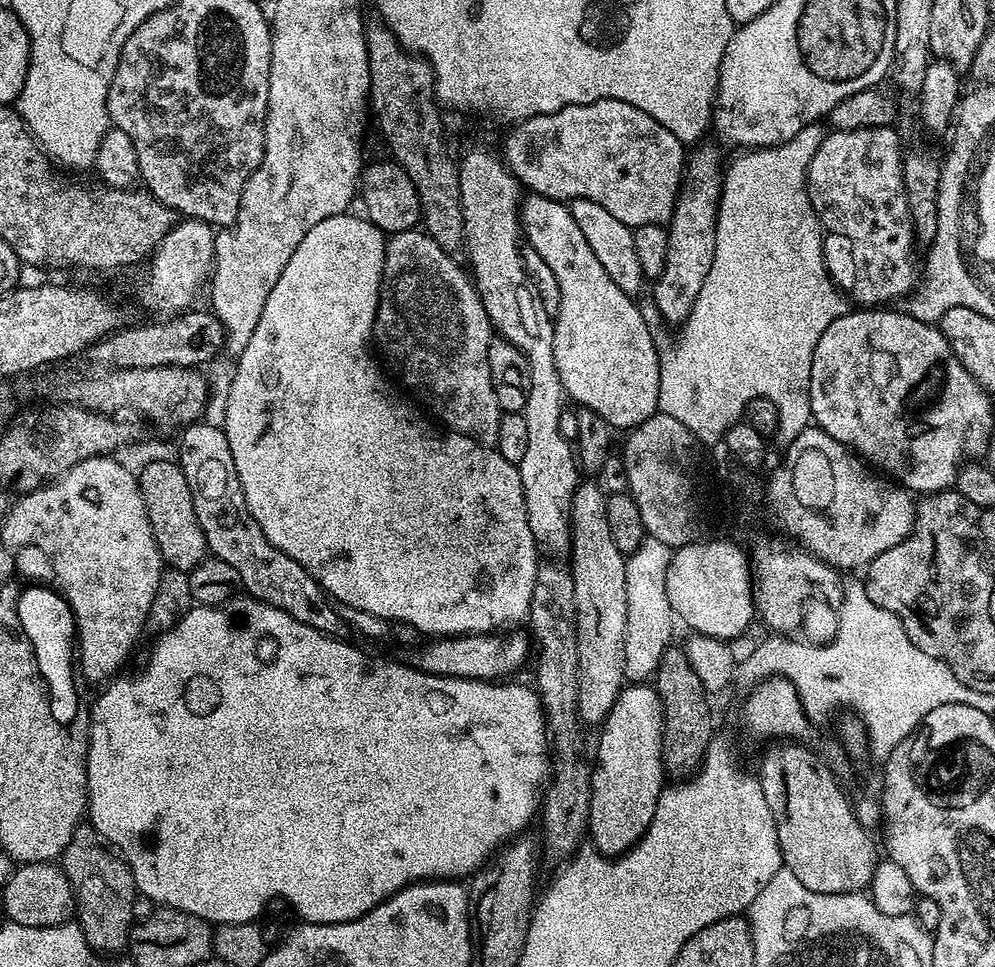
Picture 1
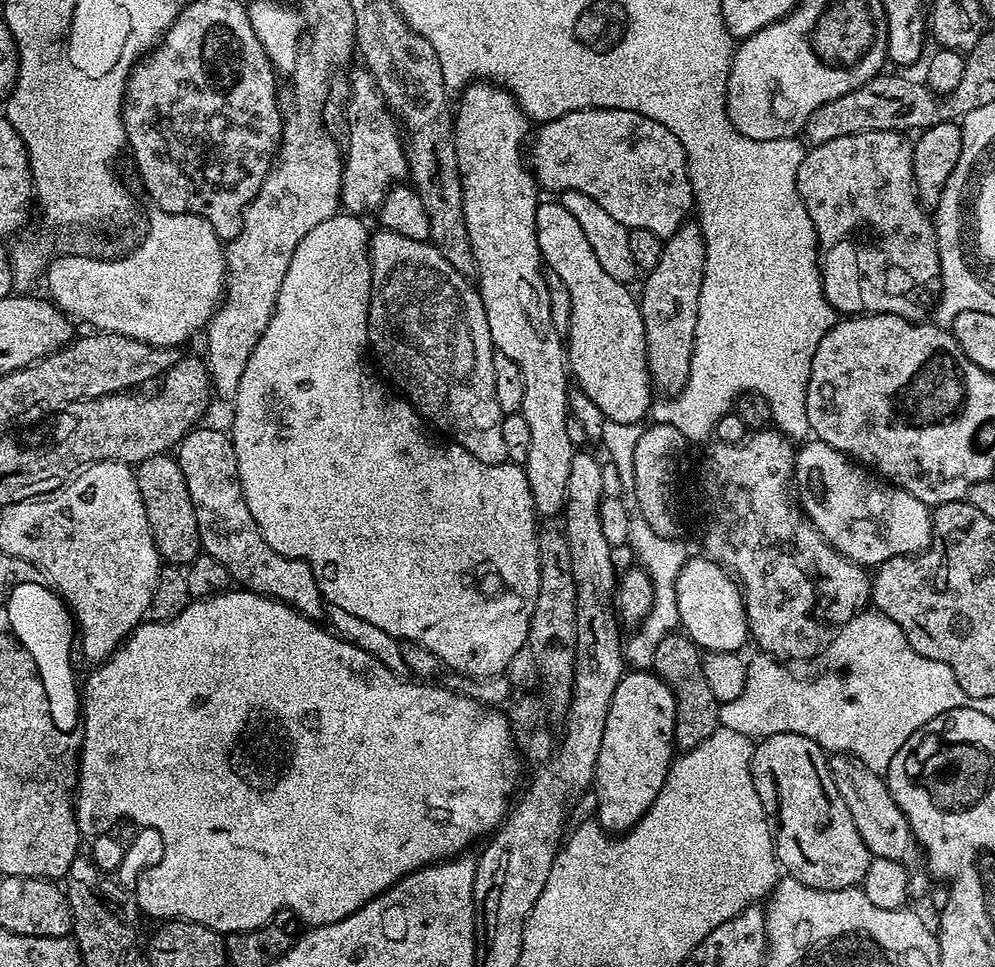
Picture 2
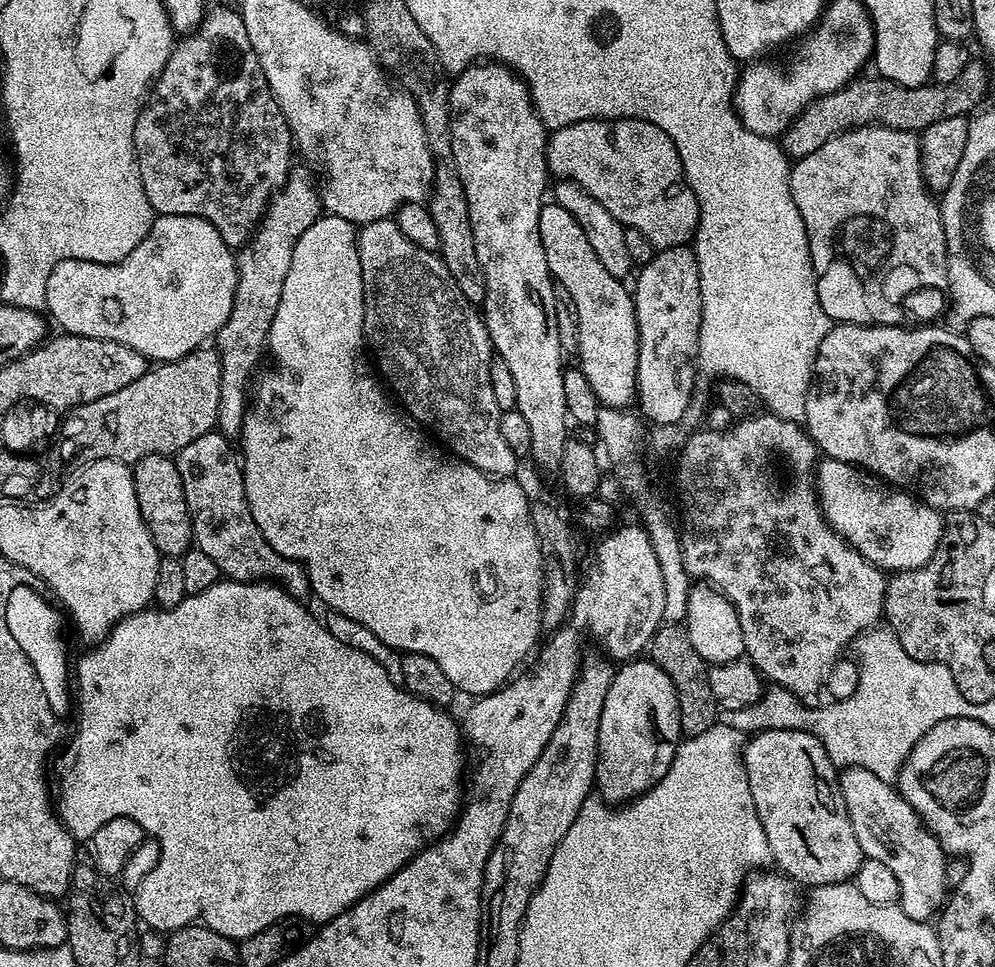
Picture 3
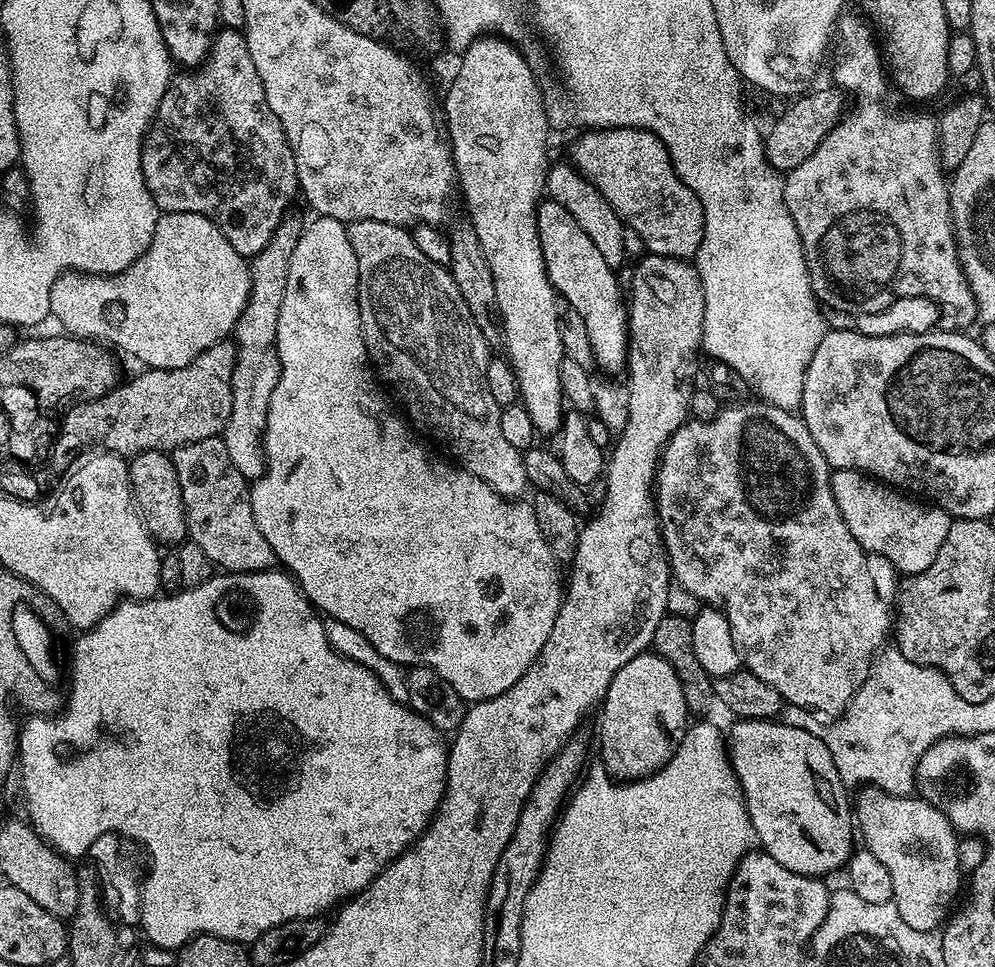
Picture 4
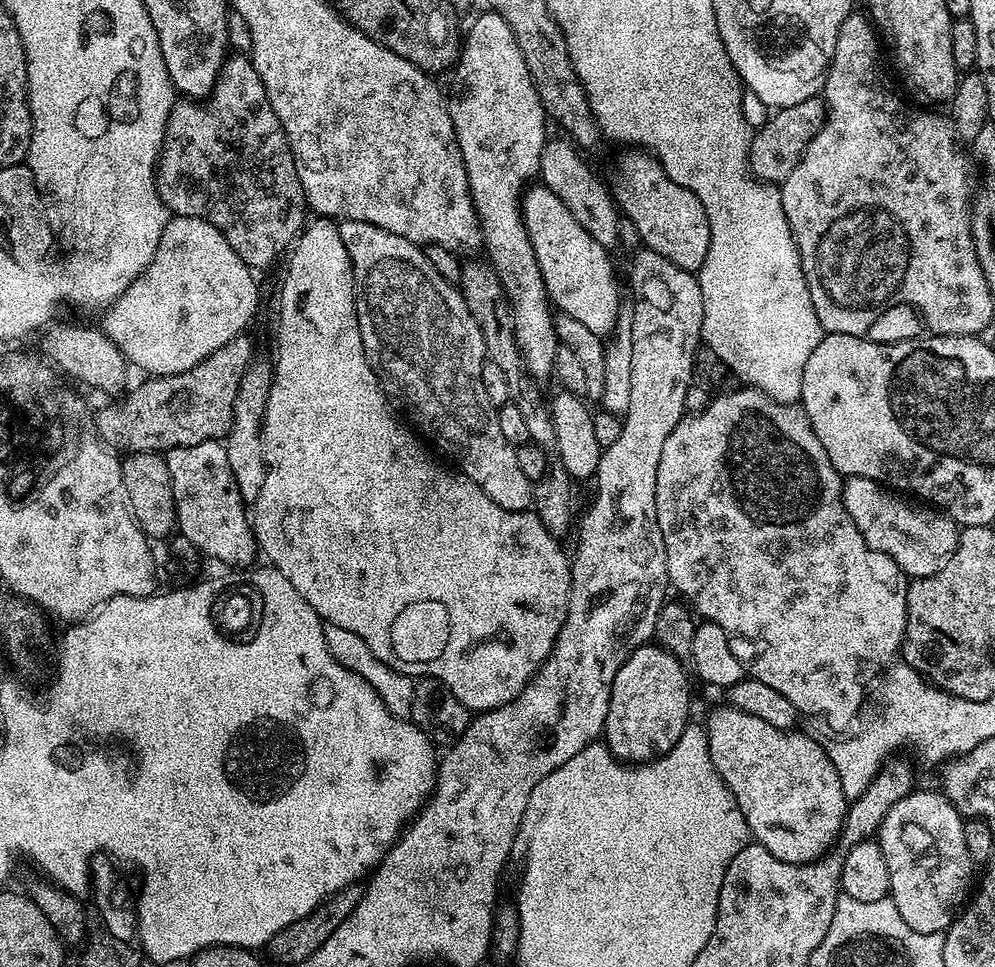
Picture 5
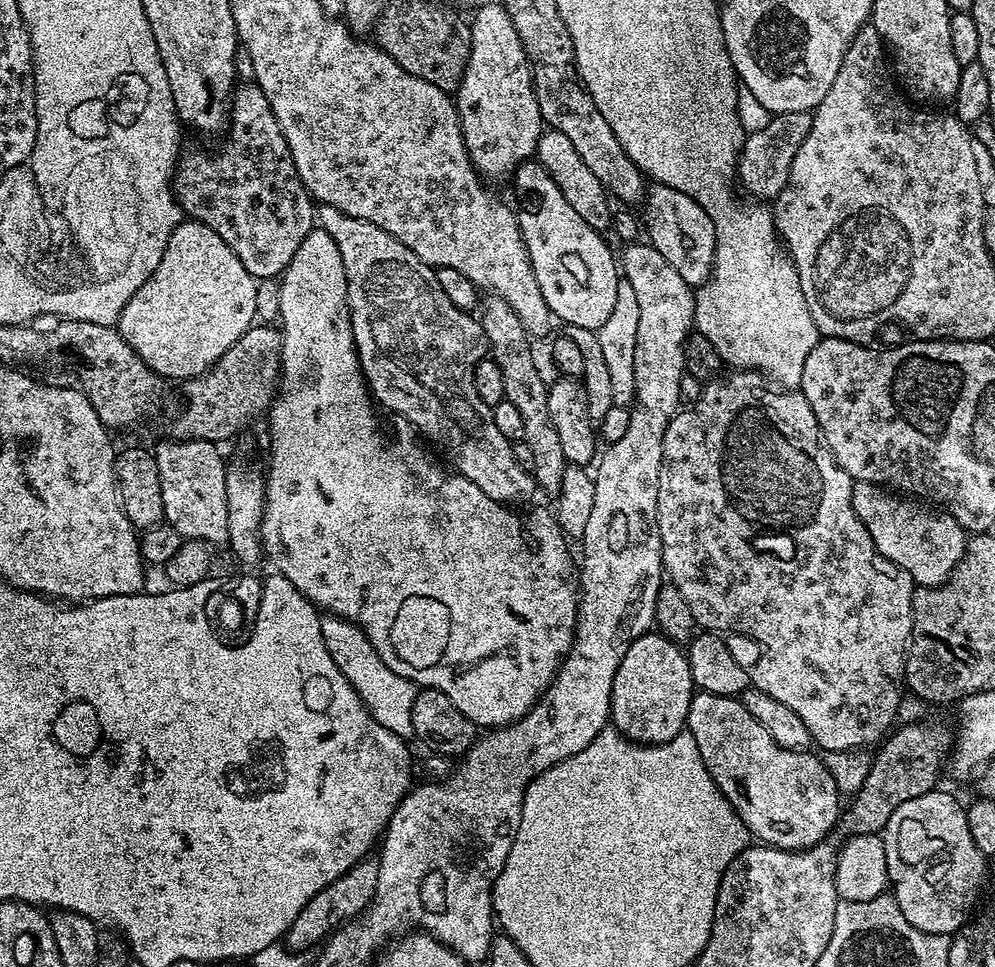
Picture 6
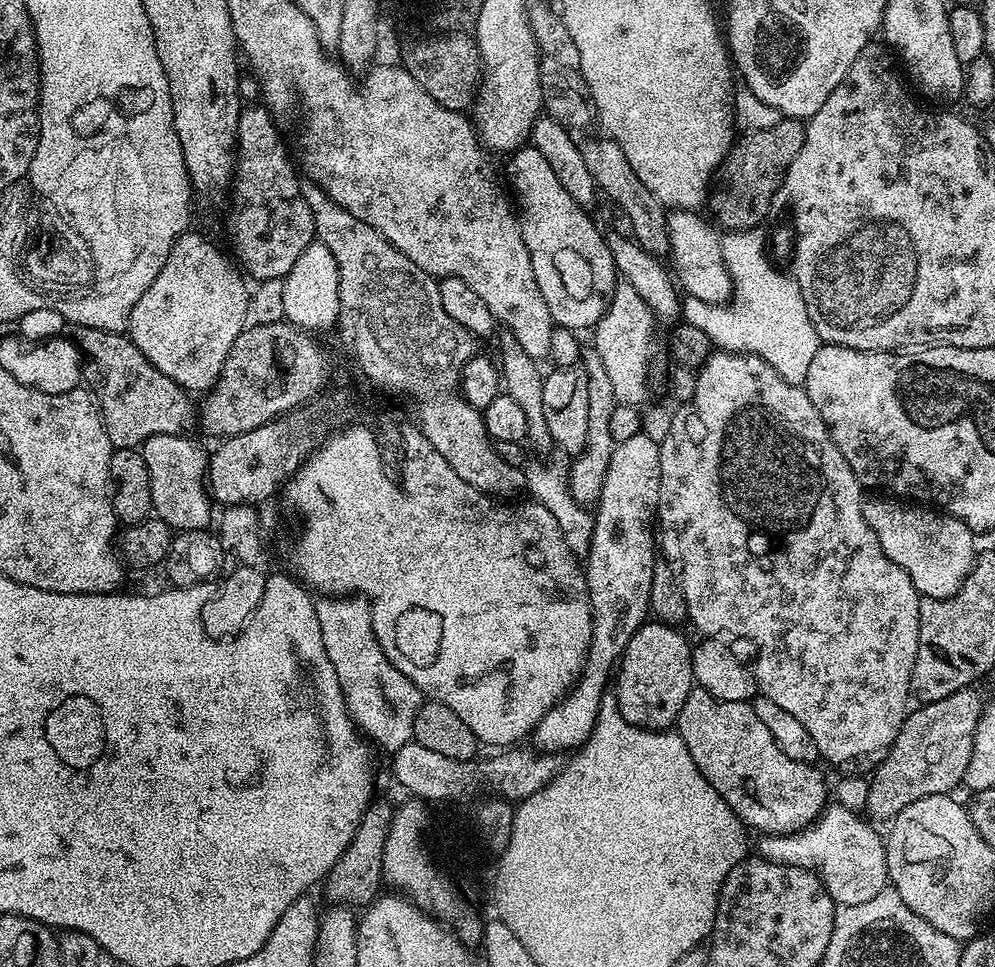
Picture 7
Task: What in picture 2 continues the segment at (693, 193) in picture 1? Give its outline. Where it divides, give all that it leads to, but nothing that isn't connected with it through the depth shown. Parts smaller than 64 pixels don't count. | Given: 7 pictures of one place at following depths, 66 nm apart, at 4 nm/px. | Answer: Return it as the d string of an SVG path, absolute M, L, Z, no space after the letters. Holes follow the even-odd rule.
M685 222L674 235L664 240L658 266L643 277L644 289L638 292L638 303L648 347L648 374L659 391L661 388L664 392L679 394L688 382L705 258L704 235L700 233L699 223Z

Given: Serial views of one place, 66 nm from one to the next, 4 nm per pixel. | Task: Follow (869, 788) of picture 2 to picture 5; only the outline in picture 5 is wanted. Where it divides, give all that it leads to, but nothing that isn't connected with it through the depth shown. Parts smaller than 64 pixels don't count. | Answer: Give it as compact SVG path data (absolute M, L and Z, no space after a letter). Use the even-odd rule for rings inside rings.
M914 790L886 814L878 833L878 843L886 858L886 870L890 870L890 898L894 906L898 906L898 914L902 914L902 922L906 922L910 930L918 930L922 934L943 933L956 919L957 909L969 899L968 887L972 884L974 865L970 858L970 850L966 850L964 822L965 817L961 816L958 809L940 790Z

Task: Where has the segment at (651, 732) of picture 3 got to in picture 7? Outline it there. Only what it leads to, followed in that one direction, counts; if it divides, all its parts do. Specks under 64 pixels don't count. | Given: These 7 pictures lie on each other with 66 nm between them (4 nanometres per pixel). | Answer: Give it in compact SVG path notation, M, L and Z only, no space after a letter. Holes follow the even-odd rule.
M645 622L625 646L614 676L614 691L626 722L653 730L668 730L675 725L682 702L686 702L694 687L693 645L688 644L680 631L679 627L671 624Z

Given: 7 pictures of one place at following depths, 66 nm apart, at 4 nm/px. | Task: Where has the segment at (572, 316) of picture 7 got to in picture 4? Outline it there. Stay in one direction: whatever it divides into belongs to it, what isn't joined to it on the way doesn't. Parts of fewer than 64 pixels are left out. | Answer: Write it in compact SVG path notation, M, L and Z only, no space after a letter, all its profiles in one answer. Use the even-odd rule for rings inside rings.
M545 199L536 205L536 226L542 242L542 254L546 262L546 274L559 299L572 308L586 322L590 333L590 346L594 348L596 368L604 372L616 372L628 362L628 309L626 296L620 293L617 273L606 266L602 254L590 242L582 226L570 218L570 210L558 206L558 202Z

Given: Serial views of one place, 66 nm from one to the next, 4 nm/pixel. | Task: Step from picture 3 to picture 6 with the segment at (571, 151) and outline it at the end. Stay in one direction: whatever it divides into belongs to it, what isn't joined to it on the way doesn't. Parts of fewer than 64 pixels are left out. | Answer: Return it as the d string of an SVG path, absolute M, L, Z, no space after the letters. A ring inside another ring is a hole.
M657 183L647 189L643 208L642 224L654 250L658 250L658 254L662 254L662 258L666 258L666 262L670 262L670 266L674 266L674 270L678 270L688 284L707 284L712 274L712 263L716 260L716 227L710 214L706 214L694 198Z

